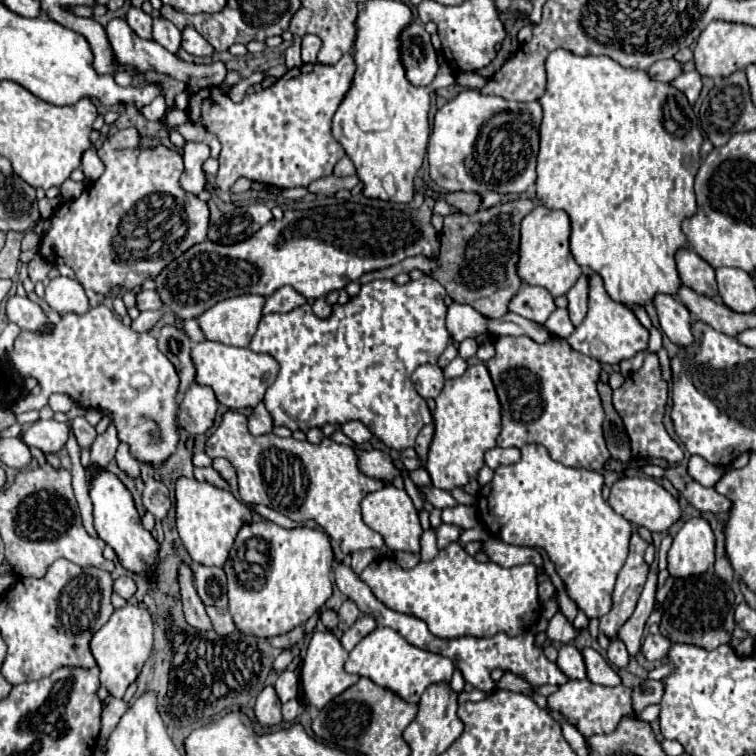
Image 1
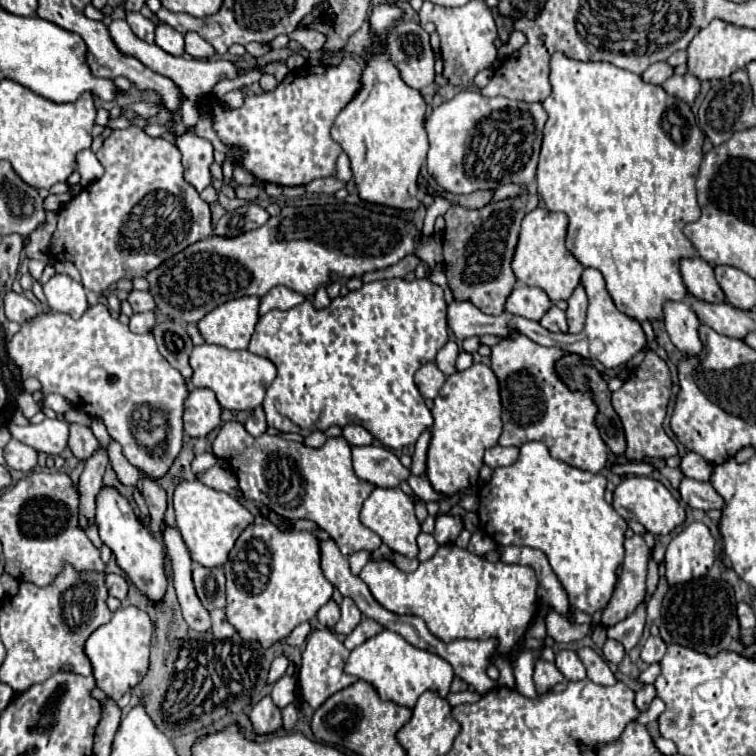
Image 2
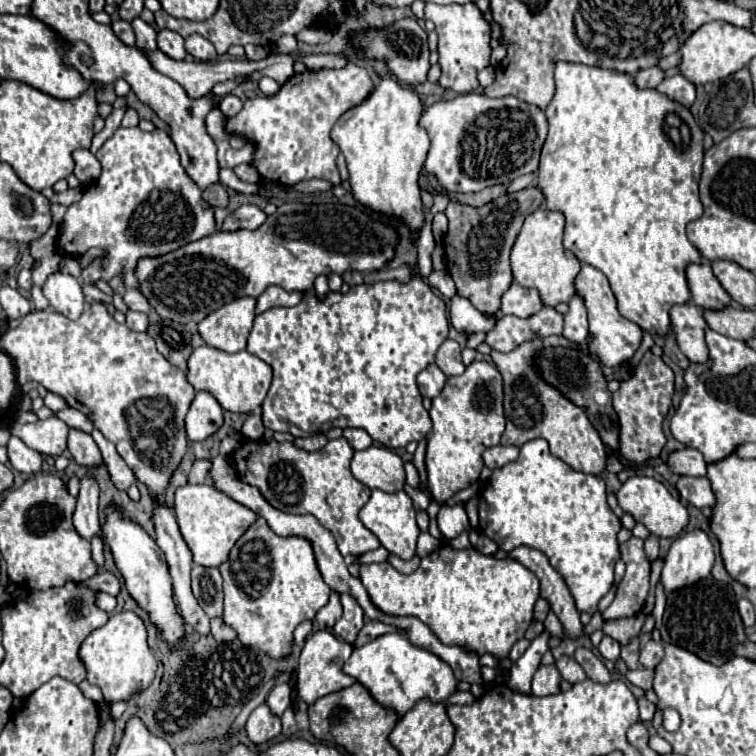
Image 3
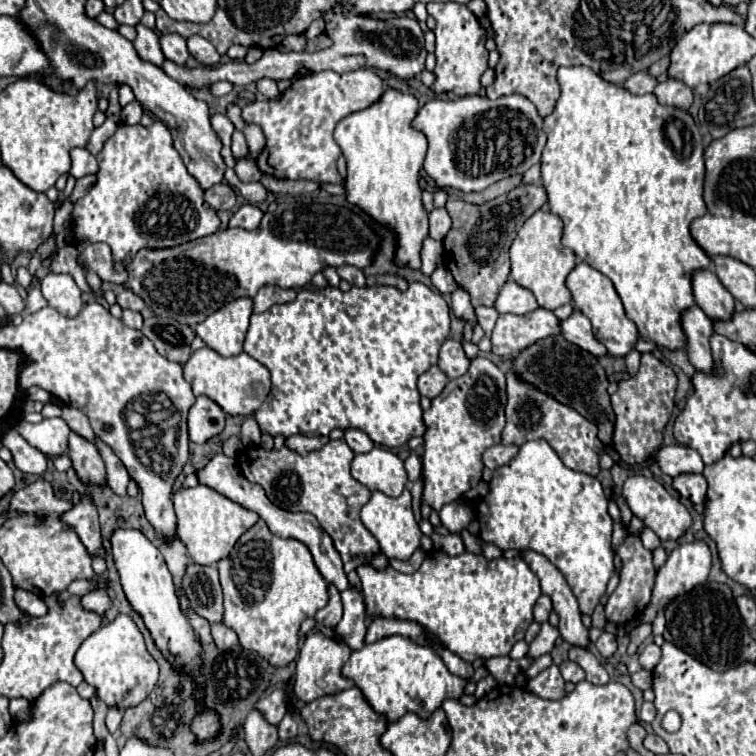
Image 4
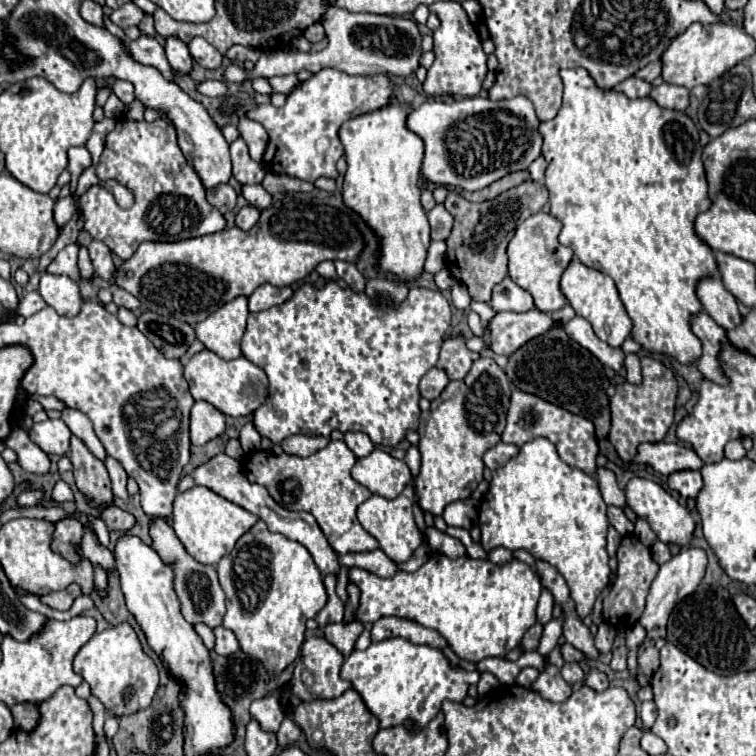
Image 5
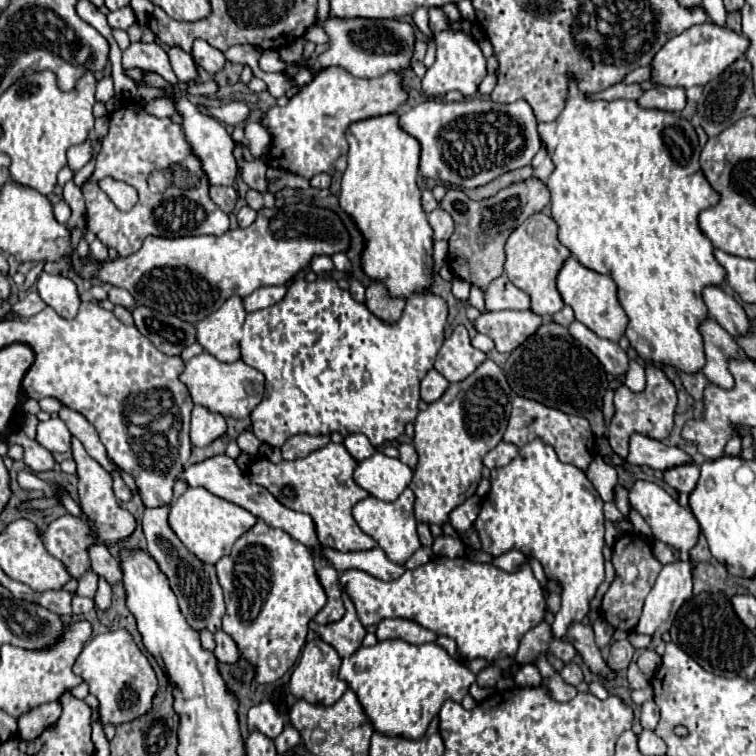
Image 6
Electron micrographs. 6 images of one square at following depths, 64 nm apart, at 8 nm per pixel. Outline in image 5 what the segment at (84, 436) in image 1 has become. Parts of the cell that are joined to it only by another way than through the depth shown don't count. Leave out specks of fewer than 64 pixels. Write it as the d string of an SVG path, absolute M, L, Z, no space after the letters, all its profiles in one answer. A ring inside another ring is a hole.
M72 436L70 440L70 460L74 466L78 490L84 492L92 504L104 504L114 498L104 462L98 460L76 436Z

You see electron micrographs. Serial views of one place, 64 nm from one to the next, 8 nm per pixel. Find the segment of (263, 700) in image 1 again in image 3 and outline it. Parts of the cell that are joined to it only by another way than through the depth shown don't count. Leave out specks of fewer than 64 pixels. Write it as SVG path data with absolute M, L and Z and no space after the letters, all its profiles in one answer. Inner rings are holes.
M264 702L260 704L248 718L246 722L246 732L248 732L248 738L254 742L254 744L260 744L260 742L266 742L270 738L276 738L280 734L282 726L280 726L280 718L276 714L272 714L270 706Z

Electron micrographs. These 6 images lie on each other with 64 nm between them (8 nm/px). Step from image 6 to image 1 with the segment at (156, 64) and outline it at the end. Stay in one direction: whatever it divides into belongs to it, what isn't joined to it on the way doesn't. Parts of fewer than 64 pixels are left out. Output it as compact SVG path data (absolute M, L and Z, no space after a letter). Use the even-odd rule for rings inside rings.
M130 6L126 20L128 20L130 28L132 28L140 38L146 38L146 40L152 38L152 16L146 14L142 8Z

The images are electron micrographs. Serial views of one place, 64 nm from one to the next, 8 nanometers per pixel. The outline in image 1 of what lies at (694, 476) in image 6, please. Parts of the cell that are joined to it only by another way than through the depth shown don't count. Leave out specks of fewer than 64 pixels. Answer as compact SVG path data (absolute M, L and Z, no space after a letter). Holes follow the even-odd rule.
M690 482L684 490L684 498L696 508L696 510L718 510L728 512L732 508L732 502L718 494L714 488L706 488L698 482Z

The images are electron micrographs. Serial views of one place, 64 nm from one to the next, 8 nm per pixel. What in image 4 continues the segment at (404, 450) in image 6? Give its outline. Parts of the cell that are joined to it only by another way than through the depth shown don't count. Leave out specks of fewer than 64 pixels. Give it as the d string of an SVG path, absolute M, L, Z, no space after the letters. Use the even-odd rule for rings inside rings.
M412 452L410 456L408 456L408 460L404 462L404 466L406 466L406 474L408 474L408 480L418 480L418 474L420 474L420 470L422 470L422 464L420 464L420 456L416 454L416 452Z

